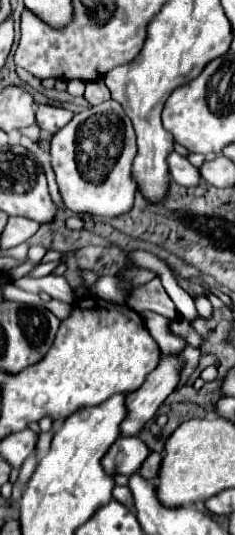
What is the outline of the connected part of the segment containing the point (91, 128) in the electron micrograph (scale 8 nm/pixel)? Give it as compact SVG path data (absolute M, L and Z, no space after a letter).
M106 101L102 105L88 107L82 113L74 115L74 119L52 137L50 155L52 155L52 169L56 173L58 191L62 195L62 203L66 209L78 215L88 213L98 217L118 217L132 209L136 183L130 177L130 167L136 155L136 137L130 119L116 101Z

